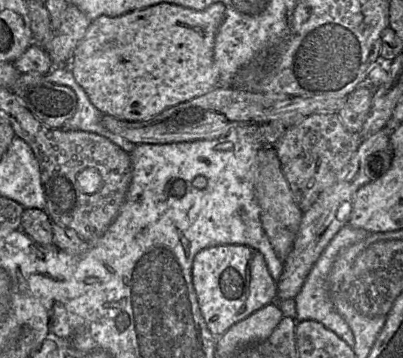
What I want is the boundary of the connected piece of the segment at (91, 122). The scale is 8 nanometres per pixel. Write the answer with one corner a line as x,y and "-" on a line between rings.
79,85
75,87
75,91
77,96
77,110
72,118
64,124
64,127
72,130
93,132
107,137
123,150
130,153
136,144
105,129
101,122
104,114
91,103
86,92

